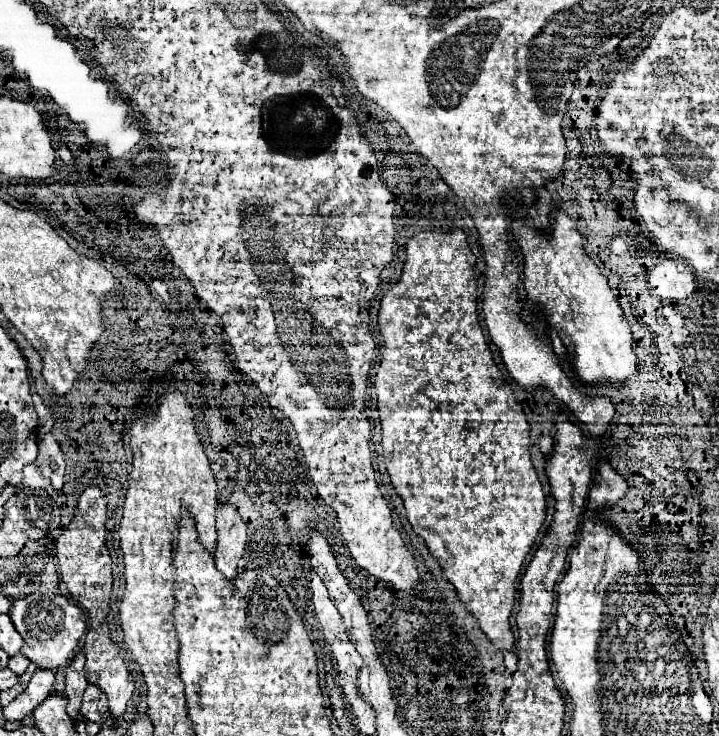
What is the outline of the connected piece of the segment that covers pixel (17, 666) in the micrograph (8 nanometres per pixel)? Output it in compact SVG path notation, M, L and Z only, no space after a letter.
M22 654L12 656L10 662L8 662L8 668L10 668L14 674L18 674L18 676L20 676L28 666L30 666L30 660L28 660L26 656L22 656Z

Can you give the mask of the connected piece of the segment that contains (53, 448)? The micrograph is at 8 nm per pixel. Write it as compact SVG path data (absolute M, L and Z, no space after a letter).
M44 434L38 440L38 466L46 478L50 478L54 492L58 492L64 484L64 458L58 442L52 434Z

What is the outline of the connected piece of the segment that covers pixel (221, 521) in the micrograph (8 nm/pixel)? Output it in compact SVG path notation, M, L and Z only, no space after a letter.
M218 504L216 508L216 568L226 578L236 578L246 568L248 560L248 524L232 504Z

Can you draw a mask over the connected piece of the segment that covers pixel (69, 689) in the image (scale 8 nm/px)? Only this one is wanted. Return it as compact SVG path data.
M78 652L72 658L72 662L68 664L66 674L64 674L64 678L66 678L66 698L68 698L68 708L66 710L68 710L68 714L72 718L80 716L82 694L84 694L84 690L88 686L86 678L84 678L84 660L86 660L84 652Z

